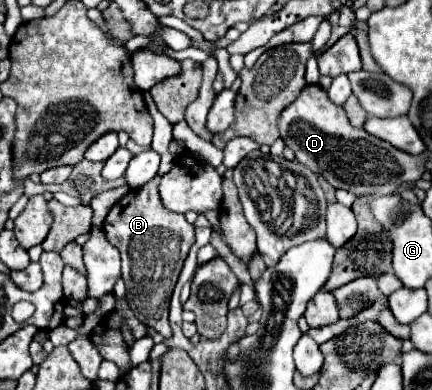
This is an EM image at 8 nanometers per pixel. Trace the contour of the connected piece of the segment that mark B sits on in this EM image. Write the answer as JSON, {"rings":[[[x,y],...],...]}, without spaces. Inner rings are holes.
{"rings":[[[156,175],[140,189],[132,189],[120,203],[116,203],[106,221],[104,231],[114,247],[122,253],[122,277],[128,287],[146,291],[146,319],[144,323],[156,329],[164,339],[172,337],[168,323],[168,307],[174,285],[178,281],[182,263],[194,245],[194,225],[190,225],[182,213],[168,211],[158,195],[160,177]]]}

